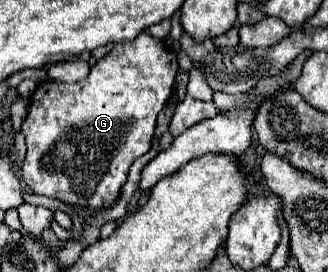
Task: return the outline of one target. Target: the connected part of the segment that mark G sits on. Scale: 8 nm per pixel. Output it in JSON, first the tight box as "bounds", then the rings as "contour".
{"bounds":[22,31,178,207],"contour":[[[142,31],[132,41],[118,43],[104,59],[100,59],[90,75],[78,83],[44,81],[38,85],[30,101],[28,117],[22,123],[26,137],[26,159],[22,163],[24,183],[38,195],[60,199],[82,207],[110,207],[120,195],[128,179],[130,165],[152,147],[156,117],[172,95],[172,85],[178,73],[178,57],[162,41]]]}

